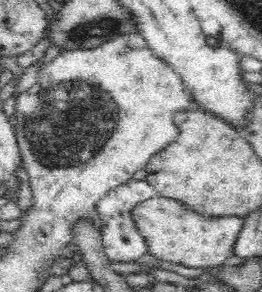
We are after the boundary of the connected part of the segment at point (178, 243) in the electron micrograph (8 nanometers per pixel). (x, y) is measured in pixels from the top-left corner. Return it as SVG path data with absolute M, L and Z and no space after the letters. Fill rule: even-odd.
M154 196L131 210L132 220L148 245L150 256L188 268L222 265L233 254L233 246L244 226L244 217L209 217L190 210L180 201Z

